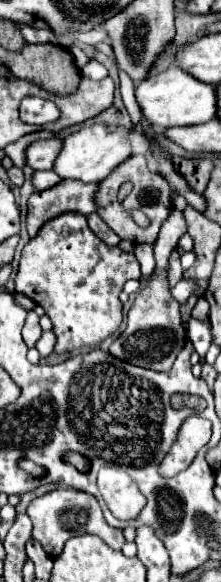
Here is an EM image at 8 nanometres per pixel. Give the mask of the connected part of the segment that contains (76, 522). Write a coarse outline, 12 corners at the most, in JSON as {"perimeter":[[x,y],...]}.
{"perimeter":[[53,490],[27,514],[53,558],[69,538],[95,534],[121,550],[123,532],[87,492]]}

